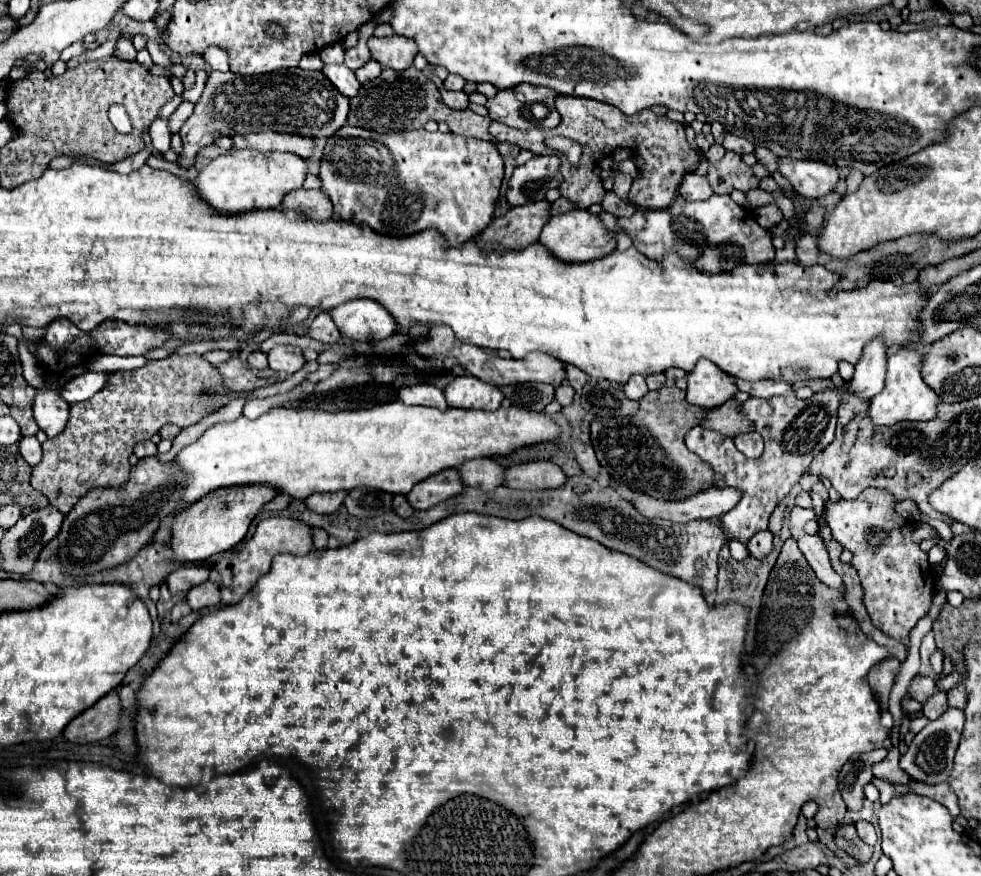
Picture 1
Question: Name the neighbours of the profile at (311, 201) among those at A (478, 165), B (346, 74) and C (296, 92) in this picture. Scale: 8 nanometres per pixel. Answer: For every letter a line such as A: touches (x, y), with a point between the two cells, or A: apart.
A: touches (328, 196)
B: apart
C: apart

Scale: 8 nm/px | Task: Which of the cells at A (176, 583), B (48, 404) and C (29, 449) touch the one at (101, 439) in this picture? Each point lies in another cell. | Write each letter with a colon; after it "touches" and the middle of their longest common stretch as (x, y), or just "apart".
A: apart
B: touches (65, 424)
C: touches (41, 456)

